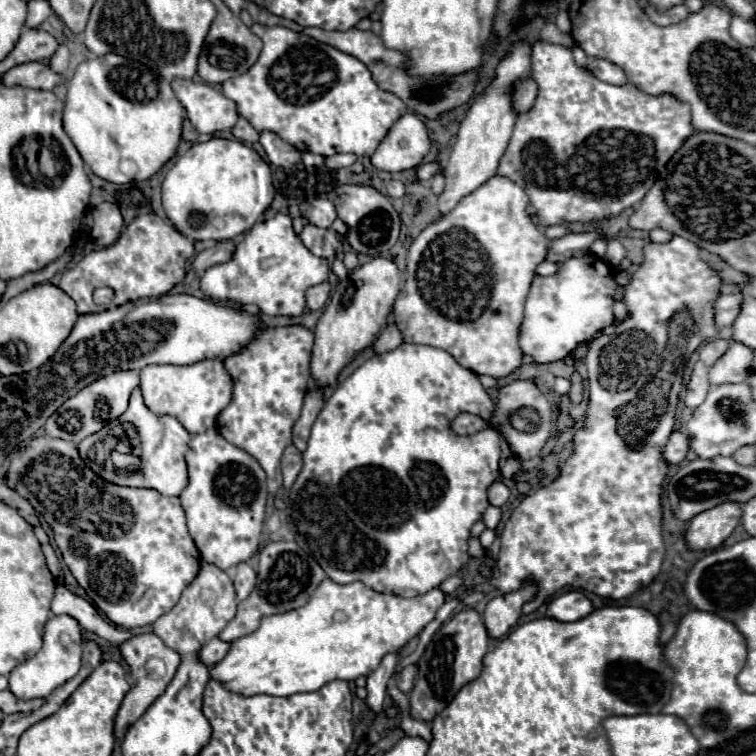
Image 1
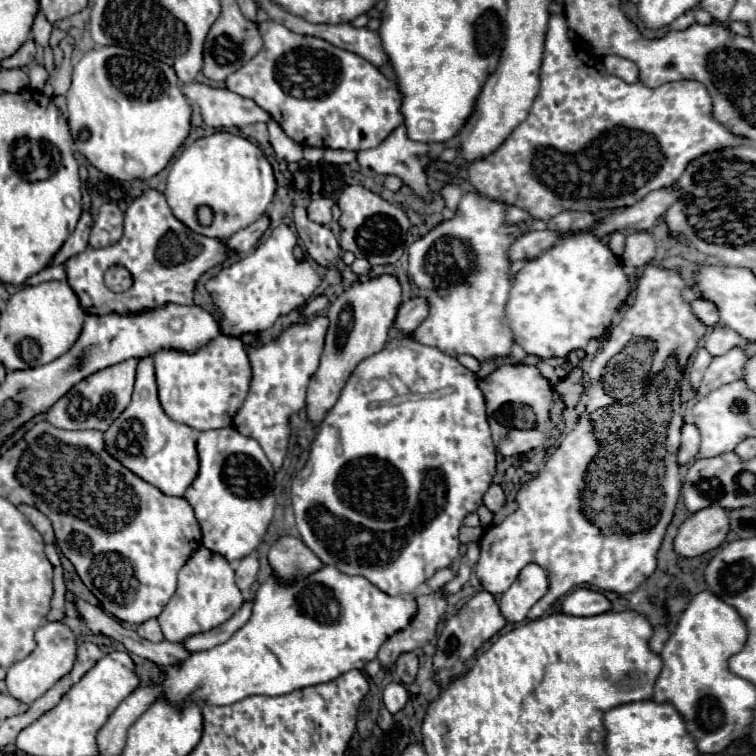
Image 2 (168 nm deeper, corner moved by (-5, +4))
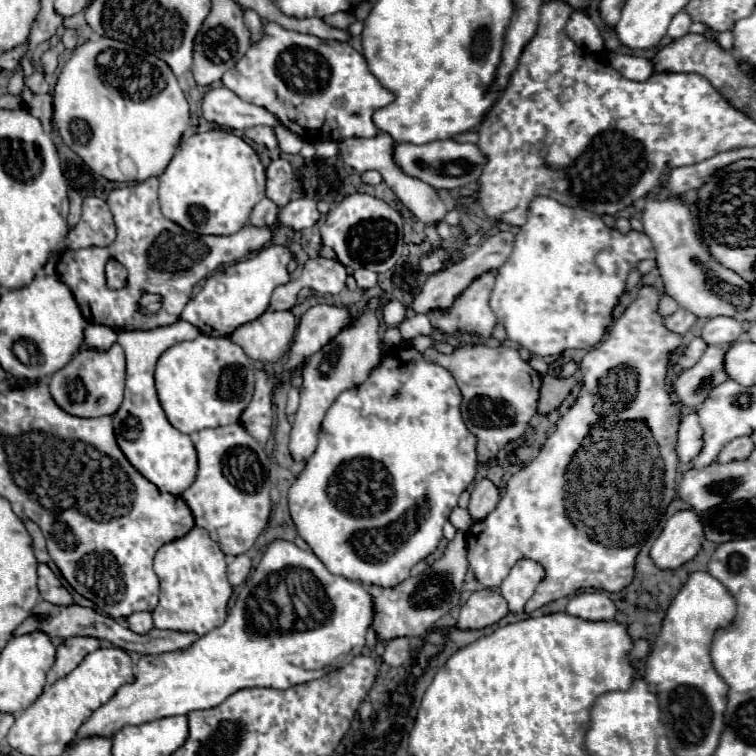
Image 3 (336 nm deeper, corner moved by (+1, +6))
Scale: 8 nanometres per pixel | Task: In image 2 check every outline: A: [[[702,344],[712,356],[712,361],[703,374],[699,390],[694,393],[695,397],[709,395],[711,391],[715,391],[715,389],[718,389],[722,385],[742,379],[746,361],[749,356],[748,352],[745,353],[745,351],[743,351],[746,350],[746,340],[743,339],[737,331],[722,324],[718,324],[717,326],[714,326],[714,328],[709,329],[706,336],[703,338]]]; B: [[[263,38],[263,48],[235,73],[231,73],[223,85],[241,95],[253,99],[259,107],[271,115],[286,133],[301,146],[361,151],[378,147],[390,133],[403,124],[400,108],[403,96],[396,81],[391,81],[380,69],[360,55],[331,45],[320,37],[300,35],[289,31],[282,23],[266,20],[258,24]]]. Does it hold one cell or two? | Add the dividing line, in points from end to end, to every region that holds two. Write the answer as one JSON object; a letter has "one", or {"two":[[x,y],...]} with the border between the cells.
{"A":{"two":[[744,346],[733,346],[724,354],[712,356]]},"B":"one"}

